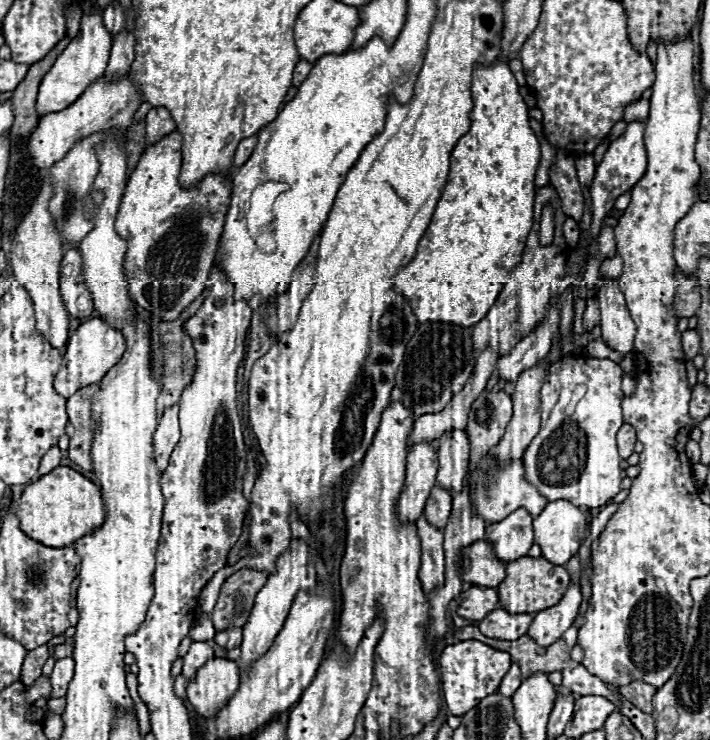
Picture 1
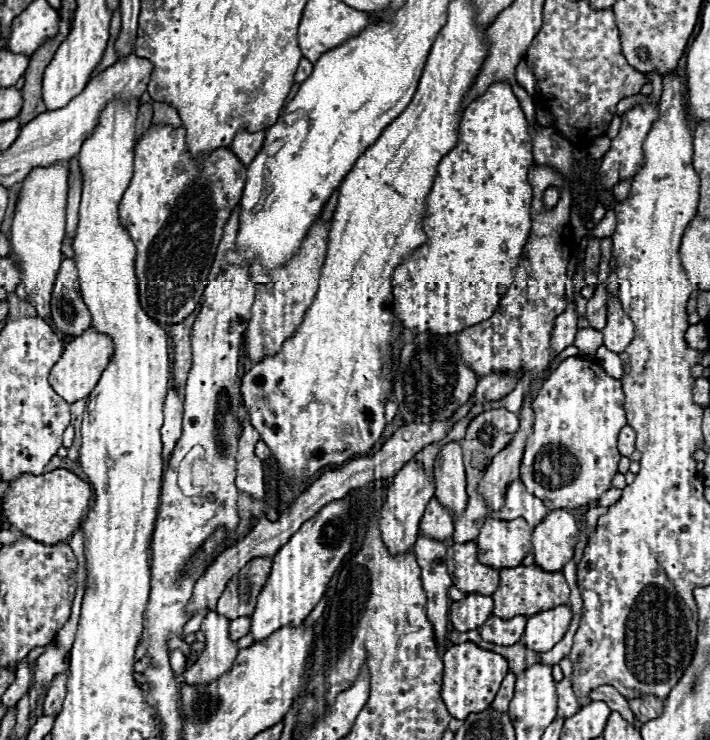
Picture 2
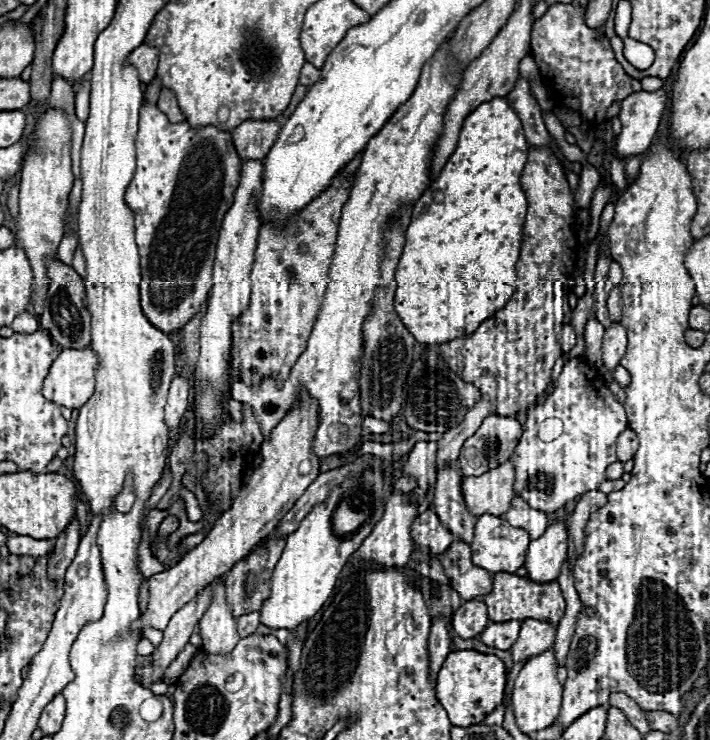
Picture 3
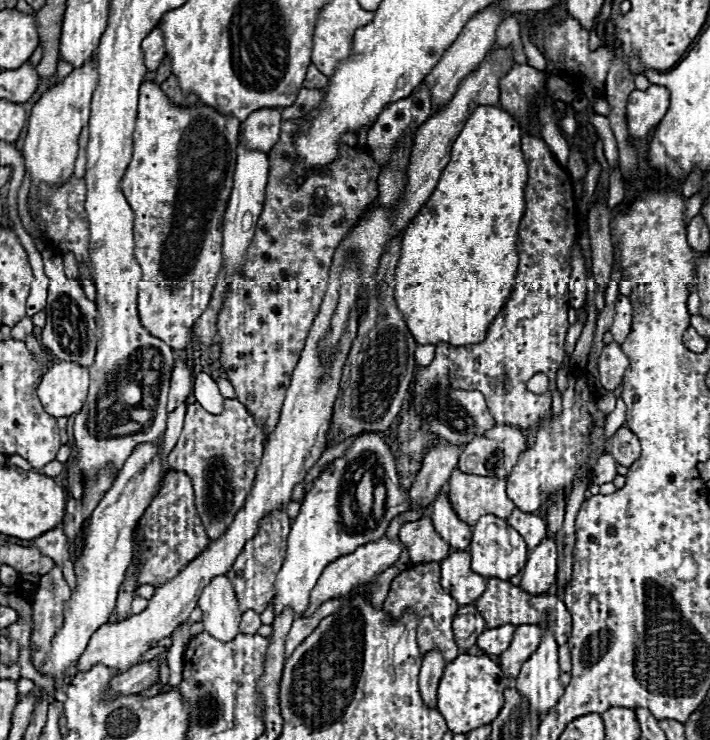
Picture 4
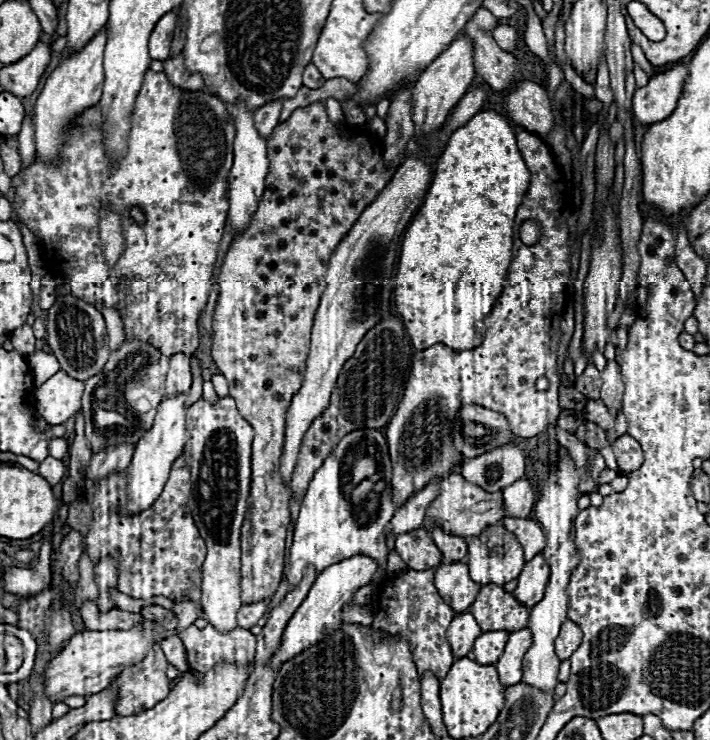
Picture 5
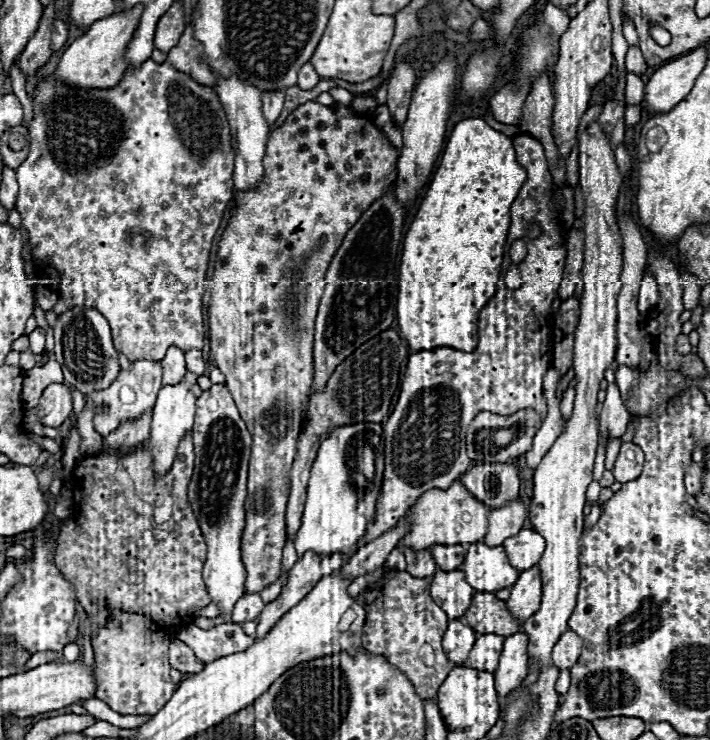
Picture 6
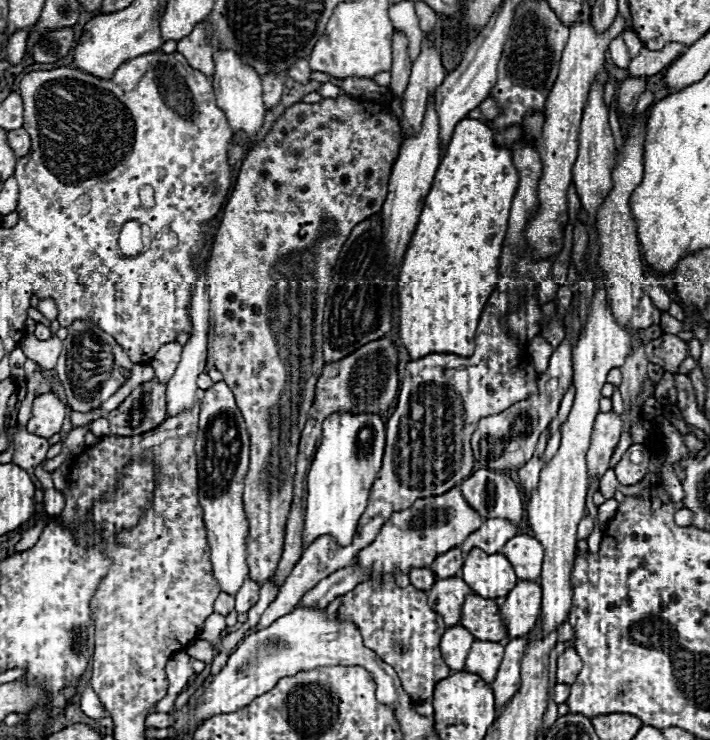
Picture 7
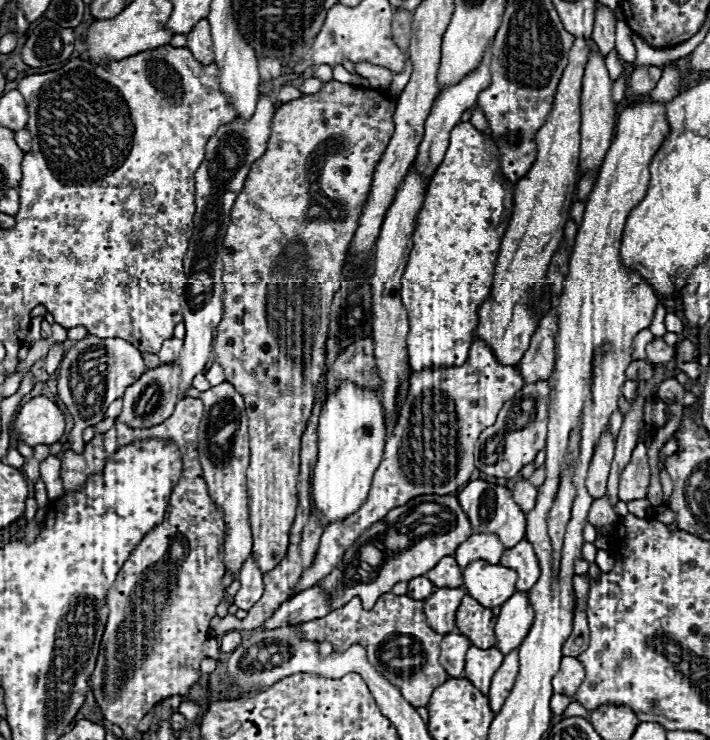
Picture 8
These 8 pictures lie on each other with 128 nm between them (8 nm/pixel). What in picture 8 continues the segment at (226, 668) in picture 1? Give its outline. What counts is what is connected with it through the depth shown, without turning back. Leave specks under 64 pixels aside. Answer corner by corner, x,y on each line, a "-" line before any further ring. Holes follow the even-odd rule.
218,384
198,396
204,402
204,416
198,428
198,450
204,478
208,484
208,494
212,502
222,510
222,520
226,524
222,540
222,564
226,572
238,578
238,572
252,552
252,534
248,524
248,494
246,494
246,470
248,470
248,418
244,412
242,396
232,388
232,384

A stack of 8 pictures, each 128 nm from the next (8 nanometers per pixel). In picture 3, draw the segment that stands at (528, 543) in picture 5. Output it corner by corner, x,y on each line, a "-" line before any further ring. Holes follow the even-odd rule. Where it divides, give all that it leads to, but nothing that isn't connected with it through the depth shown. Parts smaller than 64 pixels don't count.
514,496
510,510
504,514
504,518
512,524
512,526
520,526
524,530
530,532
530,538
534,540
536,536
544,534
544,528
548,526
548,516
536,508
532,508
526,500
522,500
520,496

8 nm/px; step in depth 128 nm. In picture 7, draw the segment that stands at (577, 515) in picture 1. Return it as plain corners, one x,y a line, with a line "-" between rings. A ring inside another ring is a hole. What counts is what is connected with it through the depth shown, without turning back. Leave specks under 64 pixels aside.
518,580
518,584
508,592
500,612
510,640
512,636
526,636
536,626
540,614
540,598
540,584
532,580

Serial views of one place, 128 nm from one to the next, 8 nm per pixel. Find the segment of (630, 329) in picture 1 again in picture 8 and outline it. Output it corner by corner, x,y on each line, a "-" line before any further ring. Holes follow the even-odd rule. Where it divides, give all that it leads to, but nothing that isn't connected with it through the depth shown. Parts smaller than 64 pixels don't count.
608,428
602,432
602,436
594,448
594,454
592,454
592,460
588,466
588,476
586,476
586,488
588,488
590,496
594,496
594,498
600,498
606,494
606,480
608,480
610,464
614,458
614,448
616,448
616,442

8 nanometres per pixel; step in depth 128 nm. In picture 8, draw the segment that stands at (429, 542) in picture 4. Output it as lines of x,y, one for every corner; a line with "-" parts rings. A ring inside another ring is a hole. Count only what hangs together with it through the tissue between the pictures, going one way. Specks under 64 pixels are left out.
416,576
408,582
408,596
414,600
424,600
434,592
434,584
426,576

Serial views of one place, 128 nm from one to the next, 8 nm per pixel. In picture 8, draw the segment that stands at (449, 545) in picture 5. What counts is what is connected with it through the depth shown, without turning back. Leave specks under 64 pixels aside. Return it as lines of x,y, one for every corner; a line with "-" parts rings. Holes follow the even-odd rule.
446,556
444,560
440,560
428,574
426,574
432,584
436,584
438,588
456,588
462,586
462,570
456,564
454,556

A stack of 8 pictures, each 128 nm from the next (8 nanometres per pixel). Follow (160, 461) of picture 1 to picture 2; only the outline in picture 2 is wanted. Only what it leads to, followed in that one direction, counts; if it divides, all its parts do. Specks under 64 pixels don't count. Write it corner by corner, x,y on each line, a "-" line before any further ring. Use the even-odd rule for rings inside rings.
168,390
166,402
164,402
164,426
160,430
162,436
162,456
164,460
168,460
168,456
172,454
176,442
180,440
182,434
182,400
178,396
176,390

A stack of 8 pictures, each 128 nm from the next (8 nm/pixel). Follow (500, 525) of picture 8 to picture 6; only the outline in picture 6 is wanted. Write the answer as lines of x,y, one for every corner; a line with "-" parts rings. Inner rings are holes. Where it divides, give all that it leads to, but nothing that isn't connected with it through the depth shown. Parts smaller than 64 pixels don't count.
512,462
472,466
460,476
460,482
470,490
472,496
488,504
492,510
516,498
520,490
518,468

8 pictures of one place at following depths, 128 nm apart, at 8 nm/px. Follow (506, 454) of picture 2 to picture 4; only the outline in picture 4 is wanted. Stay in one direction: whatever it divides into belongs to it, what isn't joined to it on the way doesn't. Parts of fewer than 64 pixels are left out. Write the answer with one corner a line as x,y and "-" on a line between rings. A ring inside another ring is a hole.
456,468
448,482
448,498
454,512
474,526
484,514
508,518
516,506
506,494
506,480
498,476
472,476

